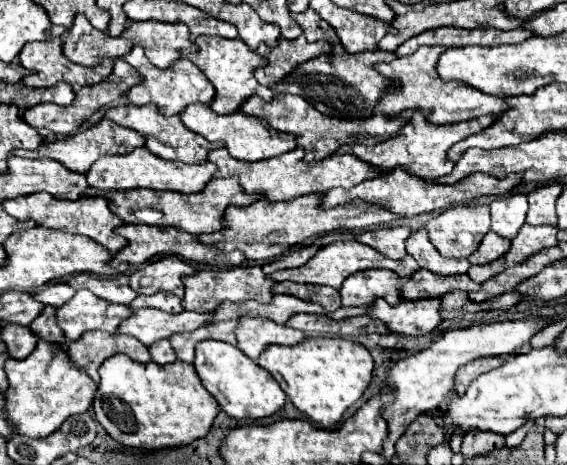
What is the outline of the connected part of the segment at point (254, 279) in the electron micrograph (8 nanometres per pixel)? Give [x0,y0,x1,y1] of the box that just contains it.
[182,265,274,313]

